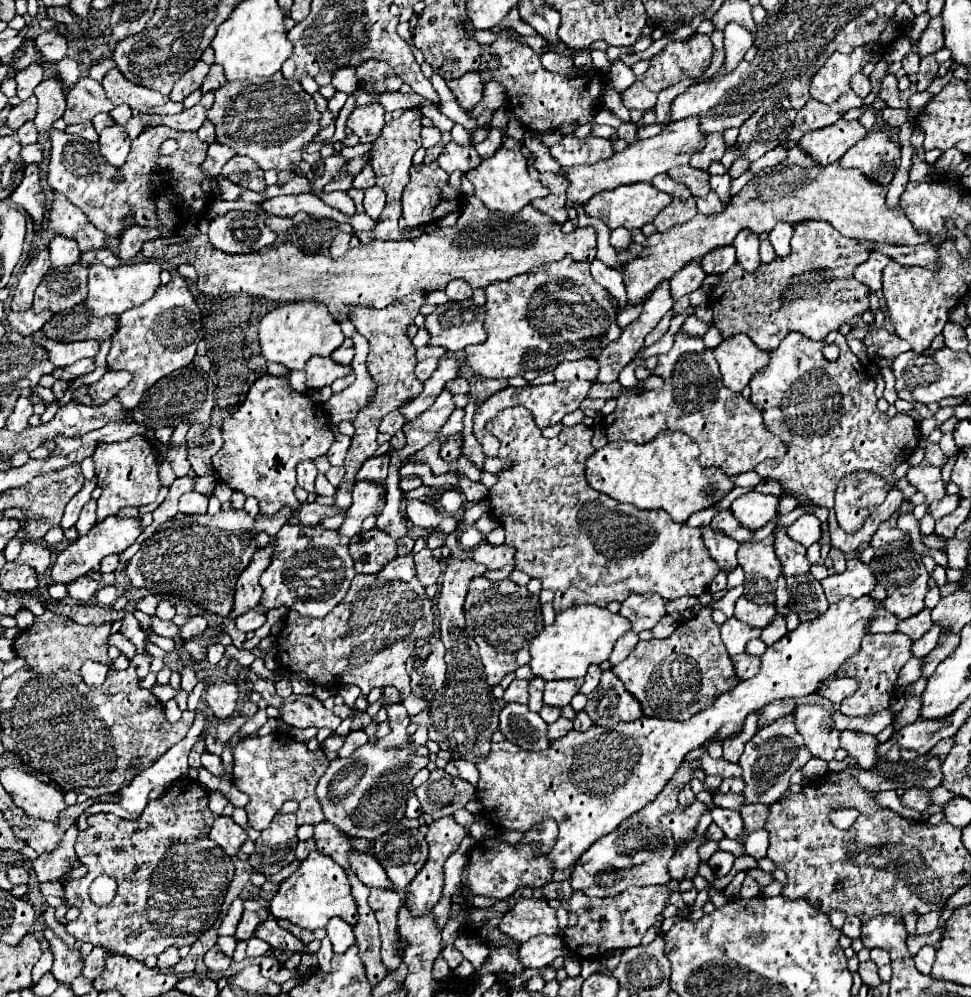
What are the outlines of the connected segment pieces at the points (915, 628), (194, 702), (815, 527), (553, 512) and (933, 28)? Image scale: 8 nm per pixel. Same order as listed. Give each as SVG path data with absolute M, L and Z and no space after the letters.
M923 608L919 614L915 614L915 616L907 618L907 620L903 620L903 622L899 622L897 630L903 632L903 634L907 634L911 640L917 640L917 638L921 638L931 628L931 624L933 624L931 610Z
M204 679L197 682L194 690L189 694L189 698L187 702L188 710L191 710L192 712L196 712L203 690L205 686L208 684L209 684L209 679Z
M803 514L801 518L797 518L789 528L789 536L793 540L797 540L799 544L803 544L805 548L809 548L813 542L821 540L821 522L813 516L813 514Z
M513 406L489 420L487 430L499 438L499 458L511 460L509 468L497 472L497 484L489 490L489 502L497 520L505 528L505 544L515 548L517 570L541 580L543 590L555 594L555 612L569 606L593 604L605 608L611 600L623 602L629 594L657 592L665 600L697 596L705 592L719 572L719 564L709 556L699 528L677 524L663 510L639 510L633 504L621 504L593 490L585 476L585 460L593 454L593 430L585 424L563 428L557 438L543 438L531 412L525 406Z
M941 16L931 18L931 22L923 30L921 38L915 42L915 48L917 48L917 54L921 58L927 56L927 54L937 52L939 48L943 48L943 22L941 22Z

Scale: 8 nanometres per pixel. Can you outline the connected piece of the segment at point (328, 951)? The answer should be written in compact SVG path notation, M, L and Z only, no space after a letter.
M323 938L323 940L321 940L321 948L319 948L319 952L317 952L317 960L319 960L321 970L329 970L331 956L333 956L333 948L331 948L329 940L327 940L327 938Z

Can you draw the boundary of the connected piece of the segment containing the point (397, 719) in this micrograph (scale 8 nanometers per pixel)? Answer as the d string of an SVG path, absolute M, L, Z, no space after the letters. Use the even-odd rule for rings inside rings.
M403 704L387 708L391 734L375 744L365 744L357 748L349 758L331 760L327 772L319 778L317 798L327 810L323 812L329 822L343 822L343 832L355 836L381 836L405 814L407 792L411 788L411 778L427 766L429 758L415 756L407 750L411 738L407 736L409 714ZM351 824L351 826L349 826Z

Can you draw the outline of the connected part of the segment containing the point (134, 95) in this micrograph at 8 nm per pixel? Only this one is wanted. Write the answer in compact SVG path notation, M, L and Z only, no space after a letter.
M111 68L101 84L115 106L127 104L137 112L149 112L149 114L177 114L179 110L183 110L181 102L173 102L171 98L161 96L157 90L149 90L145 86L129 82L119 72L119 68Z

